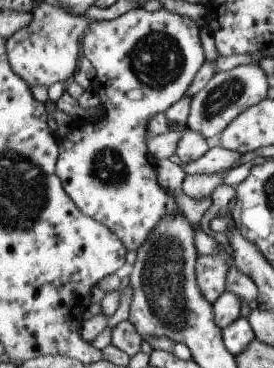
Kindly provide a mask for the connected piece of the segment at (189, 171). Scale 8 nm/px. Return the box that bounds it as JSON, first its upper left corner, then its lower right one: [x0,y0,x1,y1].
[180,147,242,175]

